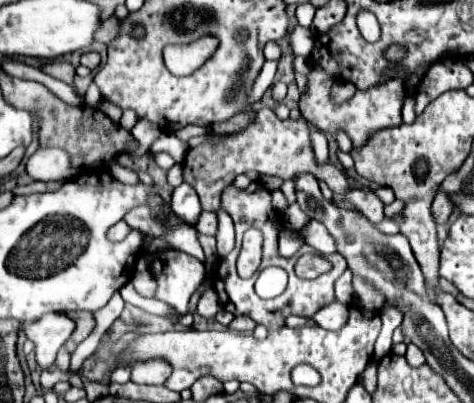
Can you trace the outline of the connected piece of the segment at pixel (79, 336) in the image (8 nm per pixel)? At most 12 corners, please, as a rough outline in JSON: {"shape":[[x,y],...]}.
{"shape":[[86,311],[66,313],[76,321],[76,331],[66,341],[68,353],[90,335],[94,317]]}

